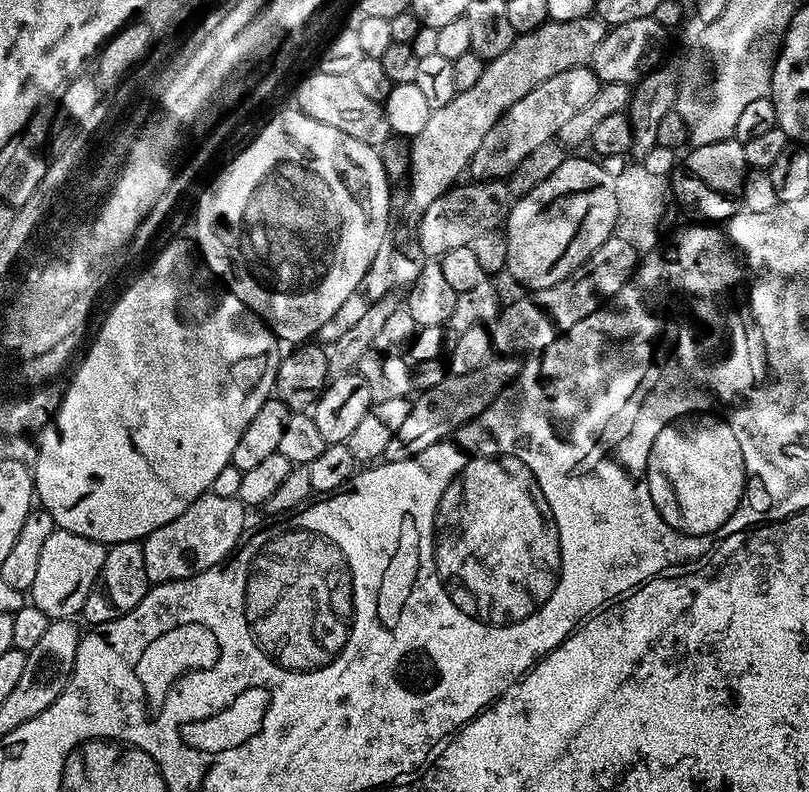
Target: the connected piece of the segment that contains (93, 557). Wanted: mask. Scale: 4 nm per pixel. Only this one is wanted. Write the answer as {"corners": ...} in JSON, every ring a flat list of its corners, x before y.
{"corners":[[57,528,50,534,50,539,45,542,42,549,34,586,30,590,30,603,38,610,42,610,42,614,46,614,49,621,72,620,76,616,79,617,84,611,84,603,90,590,96,585,96,579,102,570,102,562,106,562,107,553,108,548,105,545,90,538,82,538,82,534,70,534,64,528]]}

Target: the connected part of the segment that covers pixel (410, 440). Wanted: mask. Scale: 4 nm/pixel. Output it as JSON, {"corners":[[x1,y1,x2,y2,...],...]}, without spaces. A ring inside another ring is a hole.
{"corners":[[512,354,497,355,470,374,449,374,445,380,438,382,438,386,434,386,434,390,419,393,412,400,412,409,406,422,402,422,398,434,394,434,386,446,383,459,387,462,402,462,406,458,414,458,414,454,427,453,440,440,449,439,466,422,482,414,482,410,493,404,497,396,519,376,522,364,516,360,519,359]]}

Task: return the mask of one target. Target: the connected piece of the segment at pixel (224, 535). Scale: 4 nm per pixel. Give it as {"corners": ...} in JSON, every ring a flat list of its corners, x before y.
{"corners":[[209,490,199,496,189,508,182,510,182,514,174,518,174,522,158,526,158,530,154,530,142,541,149,585,197,576,202,574,202,570,210,570,210,566,231,556,245,535,244,512,246,513,245,505,237,497,218,498,218,494]]}

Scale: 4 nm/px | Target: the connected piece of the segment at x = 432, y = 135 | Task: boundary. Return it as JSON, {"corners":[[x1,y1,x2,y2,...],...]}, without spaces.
{"corners":[[593,14,586,18,574,18,574,22,549,20,547,24,538,26,538,30,521,32,507,50,498,54,498,58,485,63,482,78,478,78,475,86,457,92,454,98,450,98,450,102,446,102,446,106,434,108,430,119,426,121,426,127,410,140,406,181,408,180,408,204,413,208,413,213,425,212,431,204,438,202,438,198,442,198,442,194,454,187,461,179,460,175,468,172,474,150,478,150,478,146,482,146,482,138,490,134,490,126,494,126,494,122,498,122,498,118,502,118,502,114,506,114,506,110,510,110,510,106,514,106,518,98,526,98,526,94,530,94,534,86,542,86,546,78,554,78,554,74,562,74,562,70,585,67,608,30,609,25]]}

